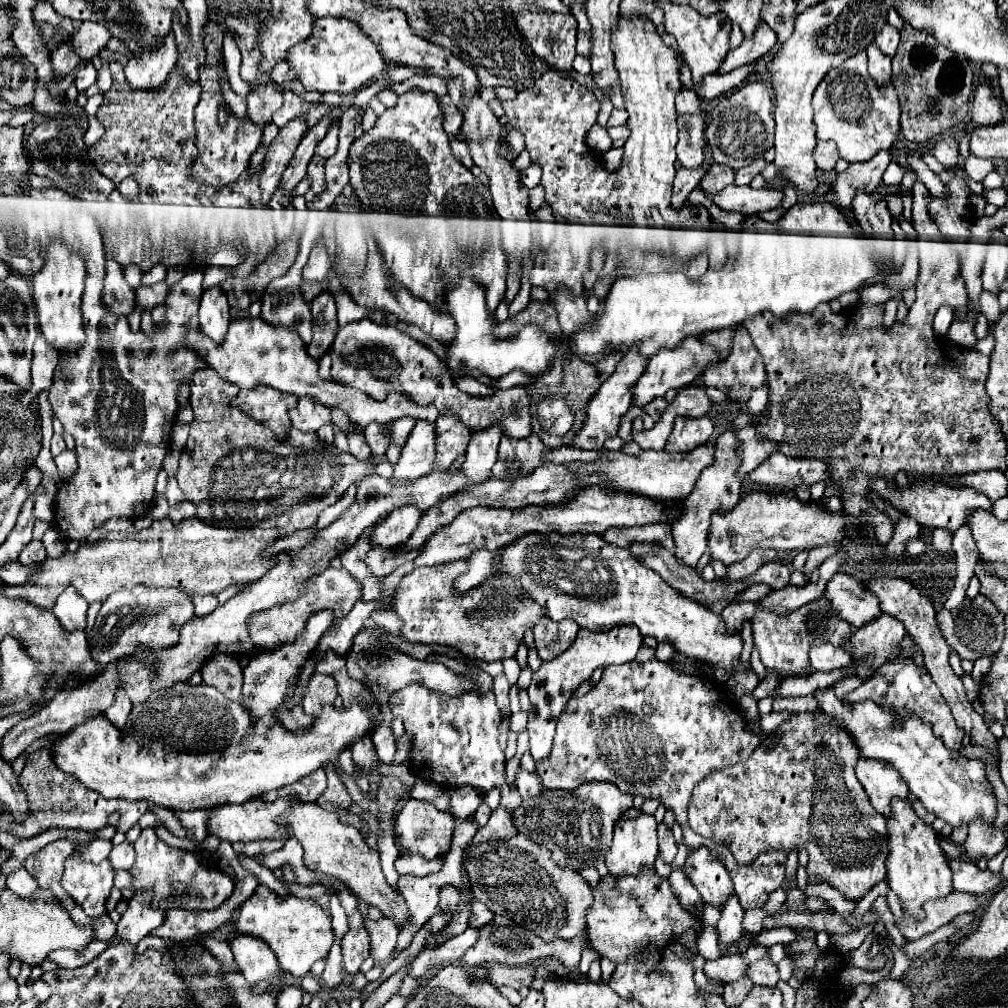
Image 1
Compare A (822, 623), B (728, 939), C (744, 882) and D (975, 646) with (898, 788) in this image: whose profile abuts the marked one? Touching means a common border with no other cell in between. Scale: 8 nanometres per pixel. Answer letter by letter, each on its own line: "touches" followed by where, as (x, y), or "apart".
A: apart
B: apart
C: apart
D: apart

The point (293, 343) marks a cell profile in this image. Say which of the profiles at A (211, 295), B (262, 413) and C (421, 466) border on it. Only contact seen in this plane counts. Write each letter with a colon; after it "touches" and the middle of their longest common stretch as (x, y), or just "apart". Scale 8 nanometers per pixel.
A: touches (211, 339)
B: touches (271, 388)
C: touches (425, 420)

